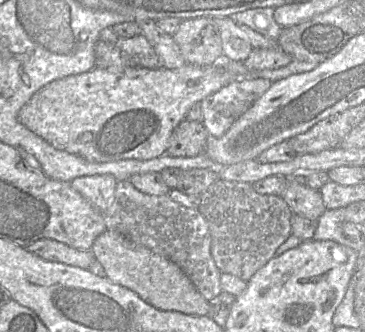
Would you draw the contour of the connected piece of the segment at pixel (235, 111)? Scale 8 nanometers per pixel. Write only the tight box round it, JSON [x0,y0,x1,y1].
[199,78,272,137]

